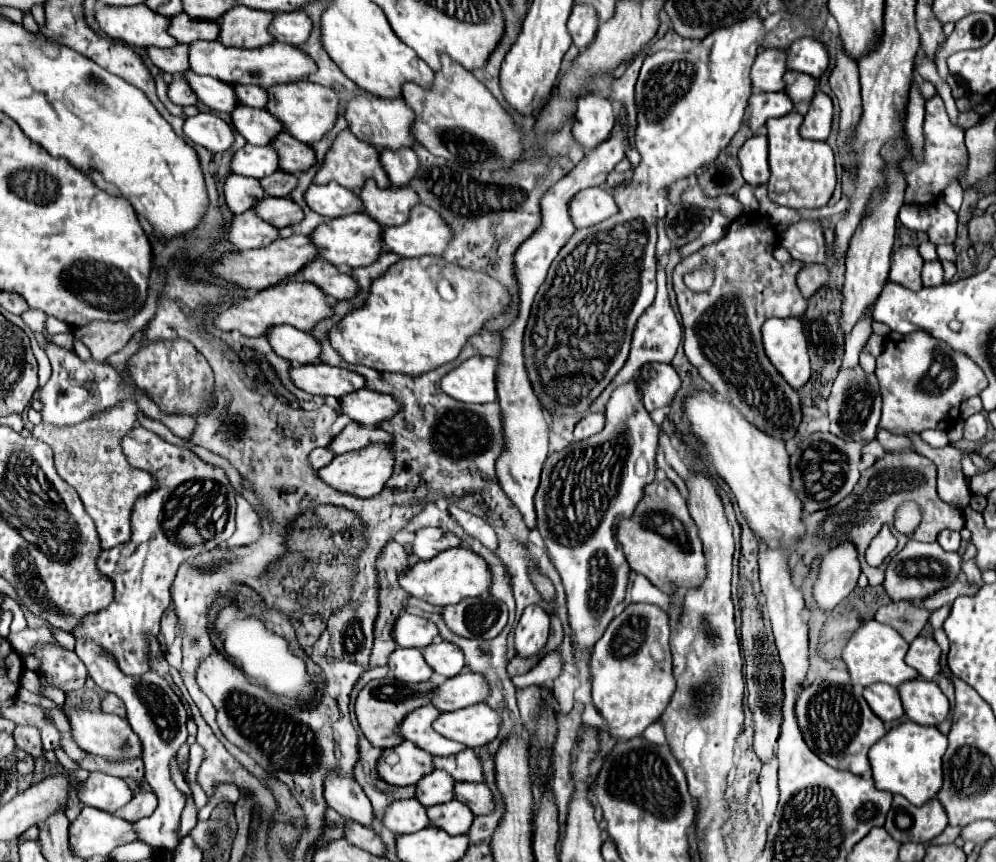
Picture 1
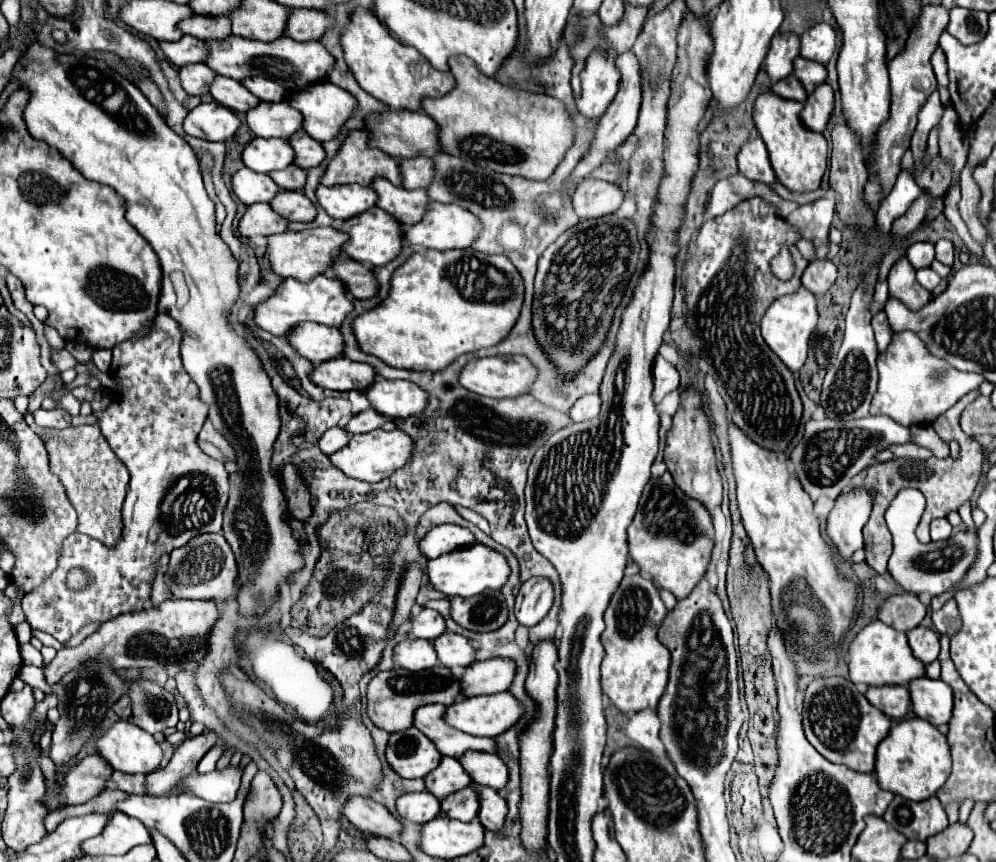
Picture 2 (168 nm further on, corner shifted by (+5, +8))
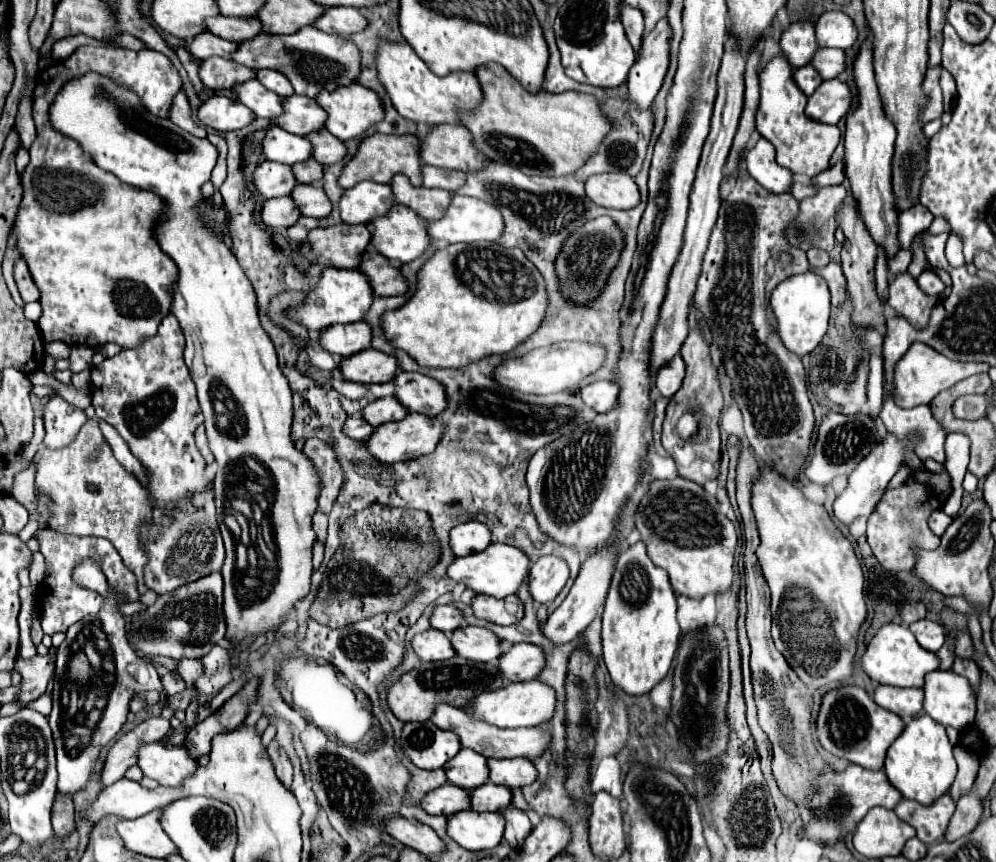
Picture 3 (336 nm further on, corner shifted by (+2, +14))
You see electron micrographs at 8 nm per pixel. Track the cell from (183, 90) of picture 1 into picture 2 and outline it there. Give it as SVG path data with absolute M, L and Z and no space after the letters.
M193 63L193 65L183 65L179 69L181 85L189 95L205 95L209 91L211 81L215 79L215 71L207 67L207 63Z

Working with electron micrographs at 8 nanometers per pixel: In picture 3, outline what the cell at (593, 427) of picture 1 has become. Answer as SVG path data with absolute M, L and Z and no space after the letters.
M596 381L582 389L582 401L596 413L606 413L616 405L618 387L612 381Z

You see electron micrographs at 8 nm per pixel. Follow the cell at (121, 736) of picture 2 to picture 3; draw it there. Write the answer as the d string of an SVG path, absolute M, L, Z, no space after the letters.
M154 741L140 745L138 767L146 777L156 779L160 785L176 787L184 777L196 771L196 761L190 759L182 747L168 747L162 741Z

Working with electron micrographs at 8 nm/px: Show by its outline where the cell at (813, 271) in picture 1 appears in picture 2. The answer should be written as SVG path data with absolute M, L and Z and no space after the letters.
M827 259L811 261L801 277L803 285L815 295L825 295L829 287L835 283L835 279L837 279L837 267Z

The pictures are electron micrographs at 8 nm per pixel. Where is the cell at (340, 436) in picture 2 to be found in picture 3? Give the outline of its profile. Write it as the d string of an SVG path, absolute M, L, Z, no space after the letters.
M352 415L352 417L346 419L342 431L344 431L350 439L354 439L354 441L362 441L362 439L366 439L366 437L372 435L374 427L368 425L360 415Z

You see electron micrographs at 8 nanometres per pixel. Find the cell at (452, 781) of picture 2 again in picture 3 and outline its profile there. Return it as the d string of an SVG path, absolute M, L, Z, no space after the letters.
M460 749L456 757L446 761L444 773L448 783L462 787L462 789L474 789L488 781L488 765L486 757L480 753L474 753L470 749Z

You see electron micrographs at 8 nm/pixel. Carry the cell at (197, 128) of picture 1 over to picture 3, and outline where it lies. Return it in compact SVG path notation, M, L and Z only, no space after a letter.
M214 95L202 103L202 107L198 109L198 119L204 127L224 133L246 127L254 119L254 113L236 99Z

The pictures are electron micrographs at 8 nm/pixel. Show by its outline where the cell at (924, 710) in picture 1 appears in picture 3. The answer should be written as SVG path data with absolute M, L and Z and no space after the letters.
M932 671L930 675L926 675L926 683L924 683L924 711L938 723L942 723L944 727L952 725L956 729L964 729L964 725L968 727L970 723L974 723L974 715L976 715L976 697L970 689L970 683L966 677L954 673L954 671Z

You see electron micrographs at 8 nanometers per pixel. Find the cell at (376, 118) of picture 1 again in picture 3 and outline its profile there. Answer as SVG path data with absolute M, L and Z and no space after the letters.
M460 123L430 125L420 141L420 159L426 165L442 169L476 171L482 167L484 157L474 149L470 131Z

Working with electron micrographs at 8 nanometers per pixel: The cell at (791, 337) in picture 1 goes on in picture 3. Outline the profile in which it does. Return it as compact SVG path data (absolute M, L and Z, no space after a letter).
M812 271L788 277L772 291L770 305L772 305L774 317L776 317L776 331L784 343L784 347L788 351L796 353L798 357L804 357L810 351L814 351L814 347L822 341L822 337L828 329L830 293L828 293L826 281Z

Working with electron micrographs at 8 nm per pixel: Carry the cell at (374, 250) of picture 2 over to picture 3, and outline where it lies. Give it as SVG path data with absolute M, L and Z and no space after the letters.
M392 205L390 211L370 223L370 229L370 245L386 259L398 263L420 257L430 243L426 221L404 205Z

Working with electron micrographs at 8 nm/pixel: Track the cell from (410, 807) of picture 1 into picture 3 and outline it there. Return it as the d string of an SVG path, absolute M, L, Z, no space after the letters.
M446 783L446 785L430 791L426 795L426 799L422 799L422 809L432 815L452 815L456 811L470 807L466 793L468 793L466 789Z

